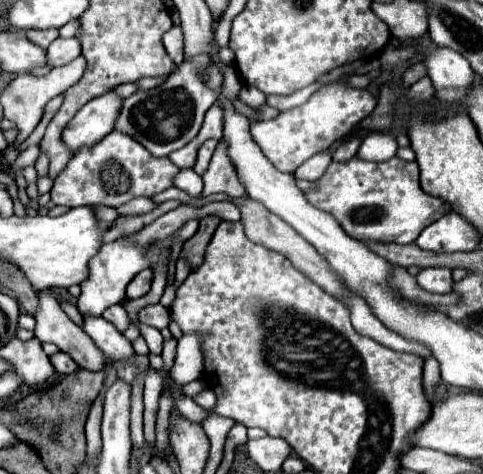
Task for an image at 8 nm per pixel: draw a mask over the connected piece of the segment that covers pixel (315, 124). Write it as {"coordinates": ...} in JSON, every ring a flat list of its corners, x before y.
{"coordinates":[[328,84,316,92,306,104,286,110,268,122,254,122,250,132,254,142,262,148,264,156,280,170,294,174,300,164,320,150,332,146,332,142,344,138,358,122,362,122,376,106,376,98,368,90,350,88,344,84]]}

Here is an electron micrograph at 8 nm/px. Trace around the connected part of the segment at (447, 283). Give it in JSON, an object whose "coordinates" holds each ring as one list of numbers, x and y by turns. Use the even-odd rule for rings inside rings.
{"coordinates":[[422,268,416,276,420,288,434,292,434,294,448,294,452,292,452,270,450,268]]}

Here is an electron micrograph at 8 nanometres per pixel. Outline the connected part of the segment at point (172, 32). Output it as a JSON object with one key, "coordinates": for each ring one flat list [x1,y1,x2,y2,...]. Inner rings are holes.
{"coordinates":[[174,25,164,34,164,48,170,54,170,58,175,64,182,64,182,29,179,25]]}

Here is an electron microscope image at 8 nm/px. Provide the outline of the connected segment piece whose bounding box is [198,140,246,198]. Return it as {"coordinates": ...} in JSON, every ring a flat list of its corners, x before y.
{"coordinates":[[224,140,218,142,218,148,212,156,212,162,208,166,208,170,202,176,204,180,204,190,198,198,208,198,212,194,226,194,230,198,242,198,246,194,244,186,240,184,236,170,230,162,230,158,226,156,226,144]]}

